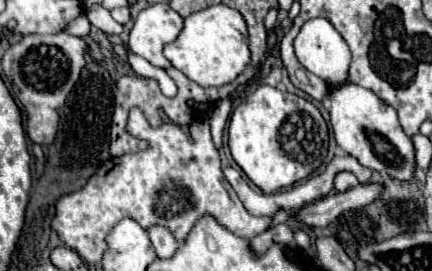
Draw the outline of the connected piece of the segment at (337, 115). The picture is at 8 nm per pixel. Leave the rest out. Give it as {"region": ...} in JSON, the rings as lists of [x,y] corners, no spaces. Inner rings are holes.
{"region":[[[310,19],[300,29],[294,41],[296,57],[300,63],[320,79],[328,83],[328,111],[330,125],[336,137],[336,143],[352,157],[356,157],[362,165],[372,171],[380,171],[398,181],[410,181],[414,177],[414,147],[410,137],[402,131],[398,123],[398,115],[394,107],[378,99],[372,91],[348,83],[348,67],[350,67],[350,49],[338,31],[332,27],[328,19]]]}

